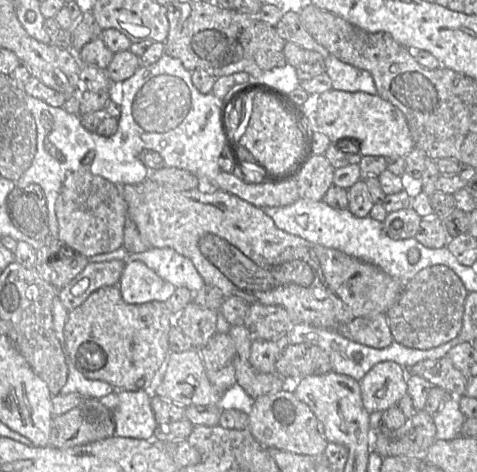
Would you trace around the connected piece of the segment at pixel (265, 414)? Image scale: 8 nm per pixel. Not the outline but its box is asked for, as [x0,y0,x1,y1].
[248,390,328,456]

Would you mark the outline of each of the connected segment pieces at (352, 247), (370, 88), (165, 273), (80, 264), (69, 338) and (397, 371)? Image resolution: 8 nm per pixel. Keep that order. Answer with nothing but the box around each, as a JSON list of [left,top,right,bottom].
[[262,198,451,287],[325,54,378,94],[129,247,206,293],[49,246,91,290],[63,285,175,393],[359,361,408,412]]

